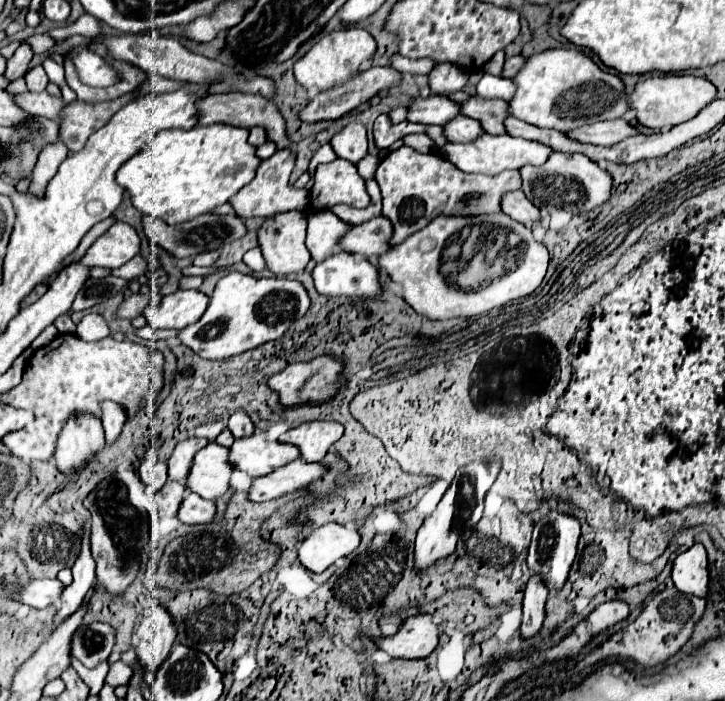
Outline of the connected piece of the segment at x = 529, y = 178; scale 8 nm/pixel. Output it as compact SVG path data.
M552 153L548 161L540 167L524 165L520 169L522 177L522 191L524 195L538 207L550 209L550 205L560 205L566 211L590 211L602 205L610 197L610 175L602 171L594 161L580 153Z

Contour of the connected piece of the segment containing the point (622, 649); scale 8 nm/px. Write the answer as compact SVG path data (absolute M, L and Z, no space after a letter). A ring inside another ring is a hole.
M676 587L664 589L648 601L648 605L642 609L642 613L636 617L634 623L626 625L624 629L610 635L600 645L600 649L606 657L624 655L624 657L630 657L638 665L644 665L644 667L664 663L668 657L678 653L680 647L690 639L694 623L698 623L698 619L702 617L704 607L706 607L706 599L702 599L702 597L686 595L686 593L678 591Z

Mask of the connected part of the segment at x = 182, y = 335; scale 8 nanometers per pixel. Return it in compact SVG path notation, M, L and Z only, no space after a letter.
M232 271L216 283L204 315L194 325L178 331L178 339L198 357L226 359L278 339L294 323L294 319L300 319L308 311L308 307L310 297L298 281L284 277L256 279Z

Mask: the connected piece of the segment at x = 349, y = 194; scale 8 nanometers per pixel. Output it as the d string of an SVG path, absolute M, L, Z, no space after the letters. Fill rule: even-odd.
M346 159L318 165L310 193L310 207L314 207L314 211L324 211L338 203L352 207L366 207L370 203L364 179L358 175L356 165L350 165Z

